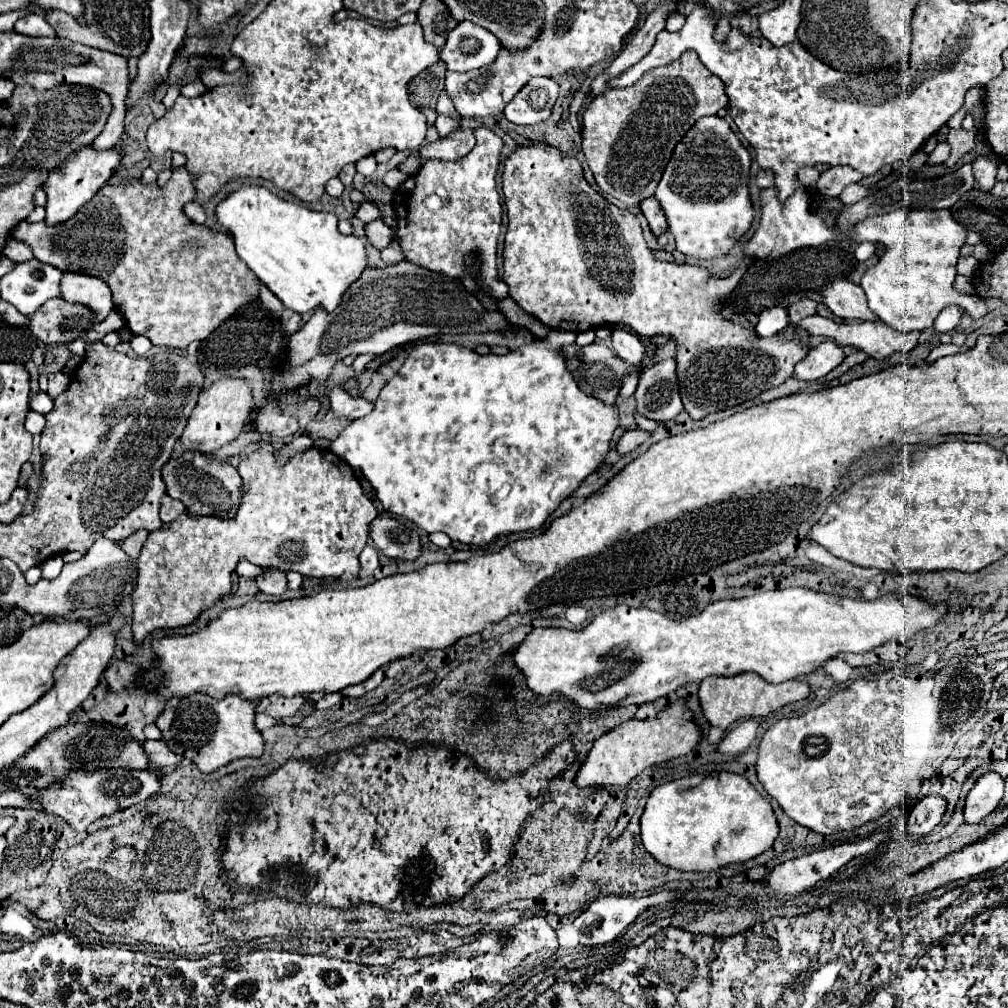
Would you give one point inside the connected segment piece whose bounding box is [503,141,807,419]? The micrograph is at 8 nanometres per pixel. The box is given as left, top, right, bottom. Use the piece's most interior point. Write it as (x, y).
(576, 262)

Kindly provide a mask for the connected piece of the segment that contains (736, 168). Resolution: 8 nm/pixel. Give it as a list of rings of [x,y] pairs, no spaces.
[[[719,115],[699,119],[685,133],[685,139],[677,143],[657,185],[655,197],[667,215],[669,231],[675,235],[675,245],[681,253],[701,261],[721,257],[749,229],[753,221],[747,189],[749,165],[749,151]]]

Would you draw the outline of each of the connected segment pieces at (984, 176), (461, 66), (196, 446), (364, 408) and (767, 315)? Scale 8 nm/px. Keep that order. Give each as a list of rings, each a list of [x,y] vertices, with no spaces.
[[[979,155],[973,161],[973,175],[975,175],[979,189],[991,191],[995,177],[997,177],[997,163],[993,163],[991,157],[987,157],[987,155]]]
[[[461,21],[447,37],[447,43],[439,49],[439,59],[447,63],[449,71],[471,71],[493,63],[501,49],[499,39],[469,21]]]
[[[223,377],[211,385],[211,389],[201,391],[199,403],[193,409],[191,417],[187,419],[185,431],[179,439],[179,449],[191,449],[191,451],[203,451],[203,453],[213,453],[219,447],[231,443],[237,439],[239,433],[243,433],[249,423],[251,423],[251,411],[255,409],[253,395],[251,395],[251,383],[245,379],[233,379],[233,377]]]
[[[344,384],[336,386],[331,391],[329,401],[331,401],[331,411],[335,413],[335,417],[345,419],[345,421],[353,421],[357,417],[363,417],[373,409],[373,405],[367,403],[365,399],[353,399],[346,392]]]
[[[767,307],[759,313],[755,331],[761,337],[771,337],[771,335],[777,335],[779,331],[783,331],[785,325],[787,325],[787,311],[783,307]]]

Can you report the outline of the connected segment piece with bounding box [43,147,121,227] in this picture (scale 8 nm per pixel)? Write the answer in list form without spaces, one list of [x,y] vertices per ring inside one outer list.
[[[85,147],[79,153],[75,153],[73,157],[69,157],[63,165],[55,167],[49,173],[47,181],[43,183],[43,187],[47,191],[47,205],[45,205],[47,217],[45,217],[45,223],[49,223],[53,227],[57,223],[65,223],[67,219],[71,219],[81,209],[81,205],[89,203],[95,197],[95,193],[107,183],[107,179],[119,167],[119,161],[121,161],[121,153],[115,151],[115,149],[93,151],[91,147]]]

